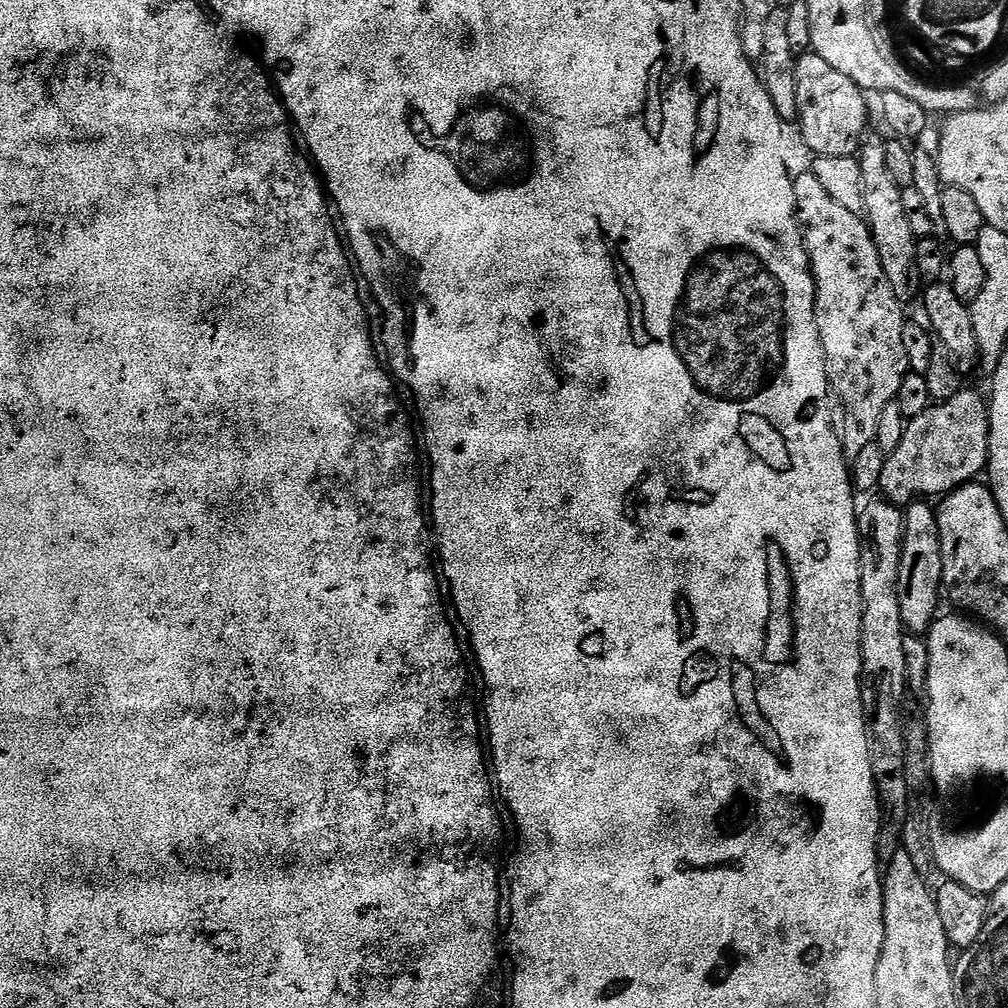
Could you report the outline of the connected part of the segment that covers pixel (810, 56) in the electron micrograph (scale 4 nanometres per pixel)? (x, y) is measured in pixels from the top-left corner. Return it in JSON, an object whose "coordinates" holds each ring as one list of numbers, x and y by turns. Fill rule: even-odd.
{"coordinates":[[811,50,797,59,796,81,800,111,798,125,804,135,805,146,816,156,855,157,861,151,860,135,868,124,865,93,854,82,850,82,846,74,838,74,838,70,830,67,826,58,818,58,818,54]]}

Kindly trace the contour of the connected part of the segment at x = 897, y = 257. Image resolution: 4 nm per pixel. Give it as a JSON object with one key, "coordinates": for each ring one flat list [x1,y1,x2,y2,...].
{"coordinates":[[876,150,869,156,863,156,861,155,858,160,862,166,863,215,872,230,874,246,878,250,882,270,886,270,886,278,890,278,890,286,894,294,900,297,901,301,908,302,916,292,916,280,918,281,916,269,918,239,910,228,910,219,903,205,904,189,898,186,898,182,894,182,894,174,890,174,890,166,886,166,883,151]]}

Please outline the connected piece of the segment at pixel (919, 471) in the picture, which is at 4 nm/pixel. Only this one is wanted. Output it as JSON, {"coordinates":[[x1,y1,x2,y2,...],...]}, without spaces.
{"coordinates":[[962,388,953,396,933,403,922,414,905,423,902,443,885,457,879,479,881,495,897,506,907,506,921,498,947,495,961,485,975,481,987,469,989,454,989,412,987,401,974,390]]}

